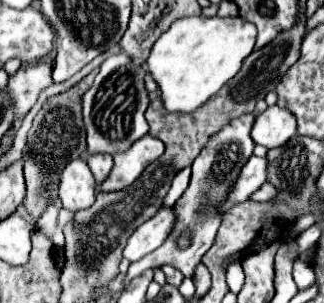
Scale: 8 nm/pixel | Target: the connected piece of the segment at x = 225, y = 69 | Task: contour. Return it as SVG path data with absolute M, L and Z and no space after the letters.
M186 17L174 21L154 43L146 67L162 91L164 107L170 113L192 113L240 71L254 43L256 29L242 17Z

